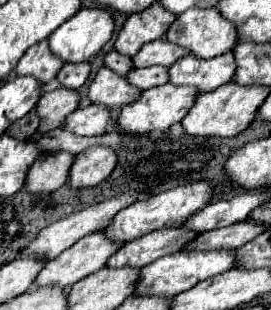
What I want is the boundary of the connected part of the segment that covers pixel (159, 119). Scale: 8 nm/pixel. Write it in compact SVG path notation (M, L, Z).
M170 82L150 88L146 92L142 92L140 100L122 108L122 112L118 116L118 124L124 132L132 132L132 134L162 134L172 124L178 124L188 114L190 106L198 98L198 94L200 92L196 86L174 86Z

